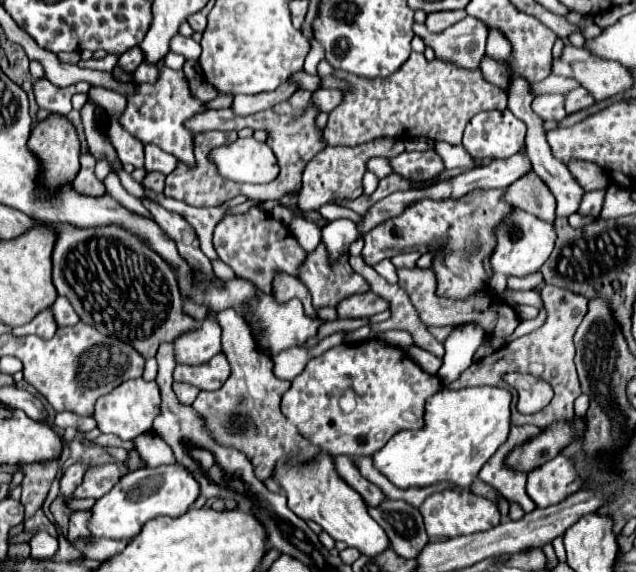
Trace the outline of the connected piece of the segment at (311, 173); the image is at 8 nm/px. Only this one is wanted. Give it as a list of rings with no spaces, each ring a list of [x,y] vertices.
[[[378,139],[378,141],[370,141],[364,145],[356,145],[356,147],[346,147],[346,145],[338,145],[338,147],[326,147],[326,151],[320,151],[304,169],[302,175],[302,187],[300,187],[300,209],[302,211],[316,211],[318,207],[344,197],[344,199],[356,199],[362,195],[362,177],[366,173],[366,163],[372,157],[398,157],[400,153],[404,153],[404,143],[400,139]]]

